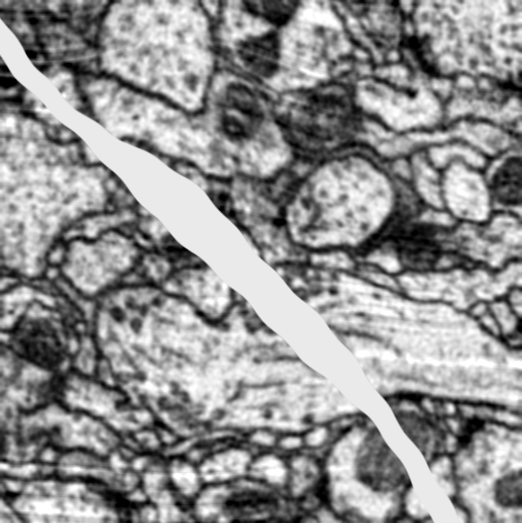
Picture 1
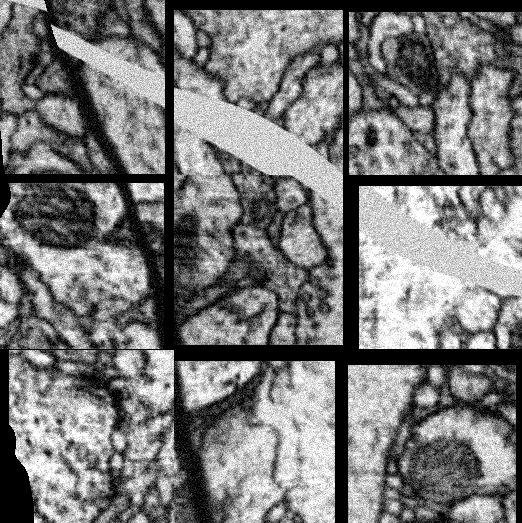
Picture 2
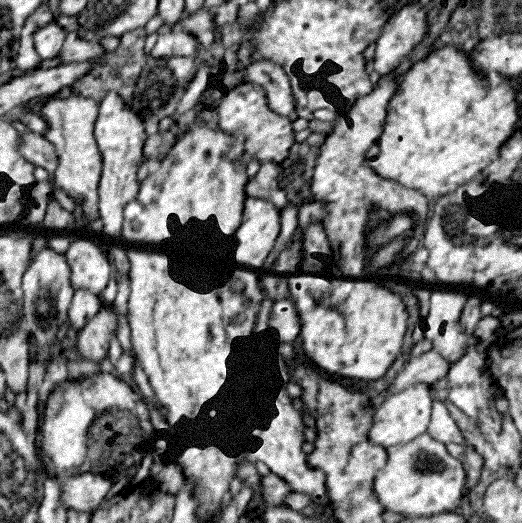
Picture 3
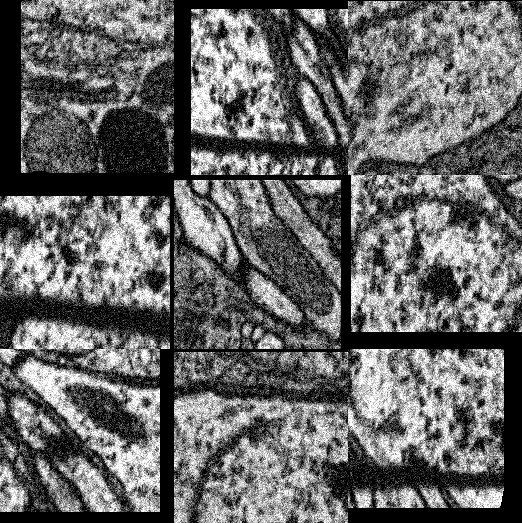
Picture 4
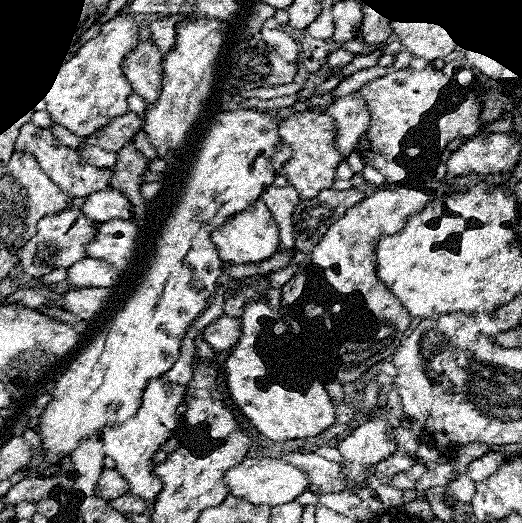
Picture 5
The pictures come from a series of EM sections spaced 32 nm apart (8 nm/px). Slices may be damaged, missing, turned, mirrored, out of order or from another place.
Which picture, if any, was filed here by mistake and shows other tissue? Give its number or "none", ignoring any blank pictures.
4

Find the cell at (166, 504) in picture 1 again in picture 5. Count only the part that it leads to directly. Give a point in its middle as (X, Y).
(61, 163)

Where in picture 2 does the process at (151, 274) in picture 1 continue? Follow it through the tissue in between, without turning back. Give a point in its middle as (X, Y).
(291, 196)

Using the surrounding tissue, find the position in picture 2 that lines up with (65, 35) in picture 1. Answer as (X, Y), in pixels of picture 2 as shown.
(122, 1)

